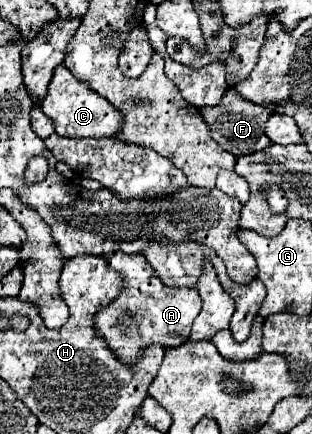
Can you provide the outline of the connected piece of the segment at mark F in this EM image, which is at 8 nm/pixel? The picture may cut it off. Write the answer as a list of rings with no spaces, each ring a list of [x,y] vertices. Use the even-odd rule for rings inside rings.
[[[228,88],[226,94],[222,96],[222,102],[212,108],[202,108],[200,110],[202,120],[206,122],[210,136],[214,142],[218,142],[224,150],[228,150],[234,156],[246,156],[258,150],[264,150],[270,146],[270,138],[264,134],[264,124],[270,116],[270,112],[262,106],[254,106],[254,102],[246,102],[242,96],[236,94],[234,88]]]

